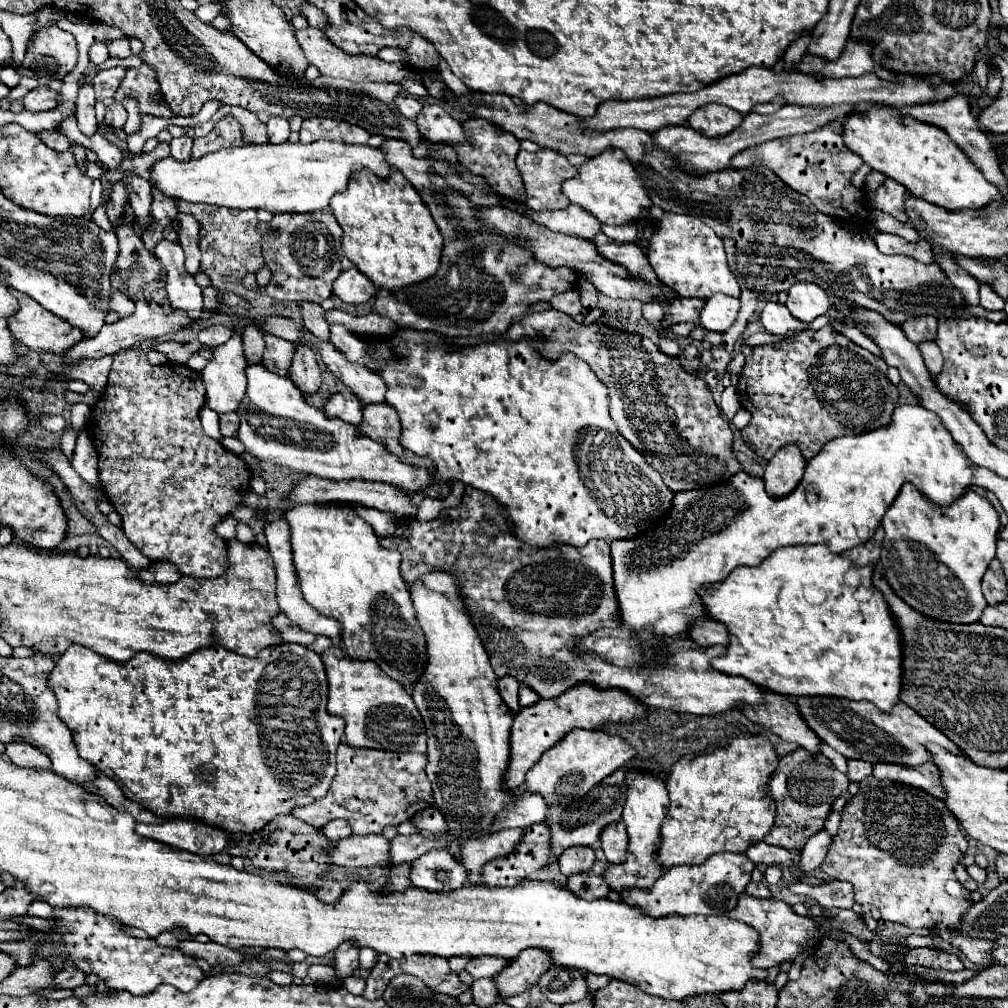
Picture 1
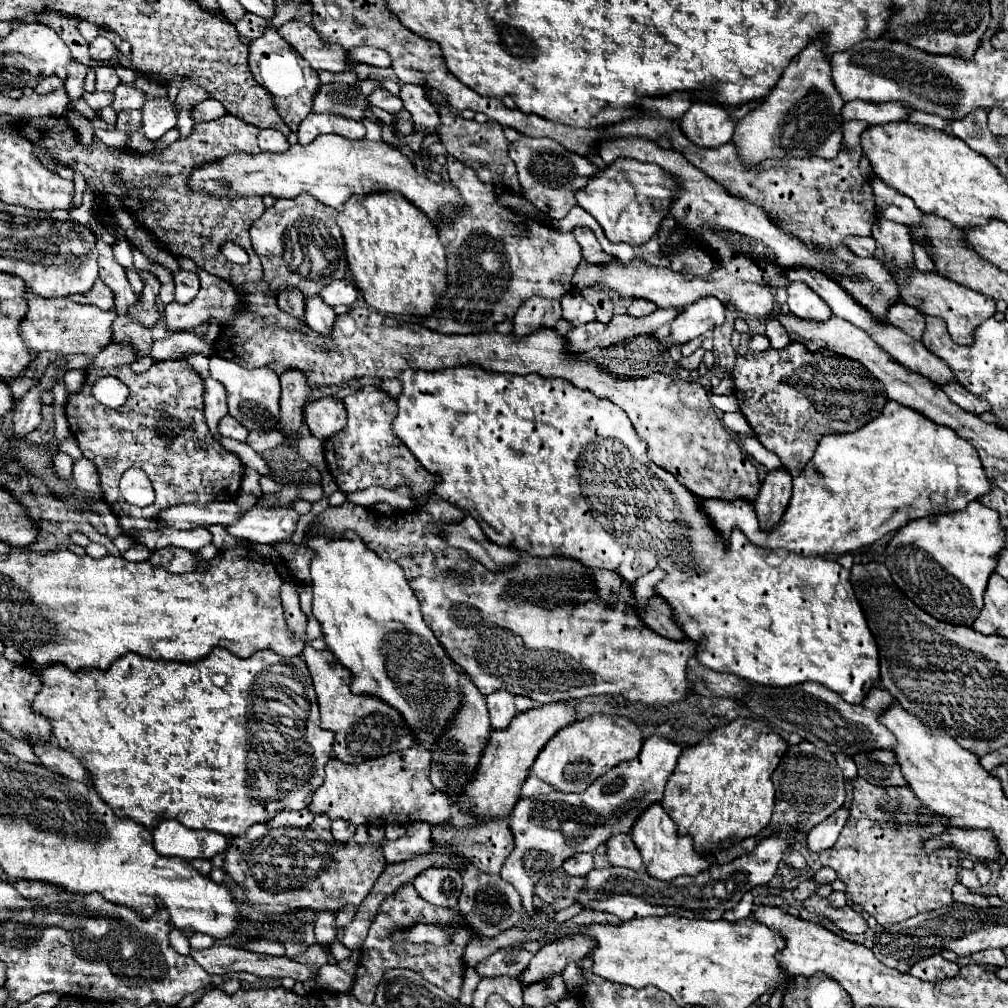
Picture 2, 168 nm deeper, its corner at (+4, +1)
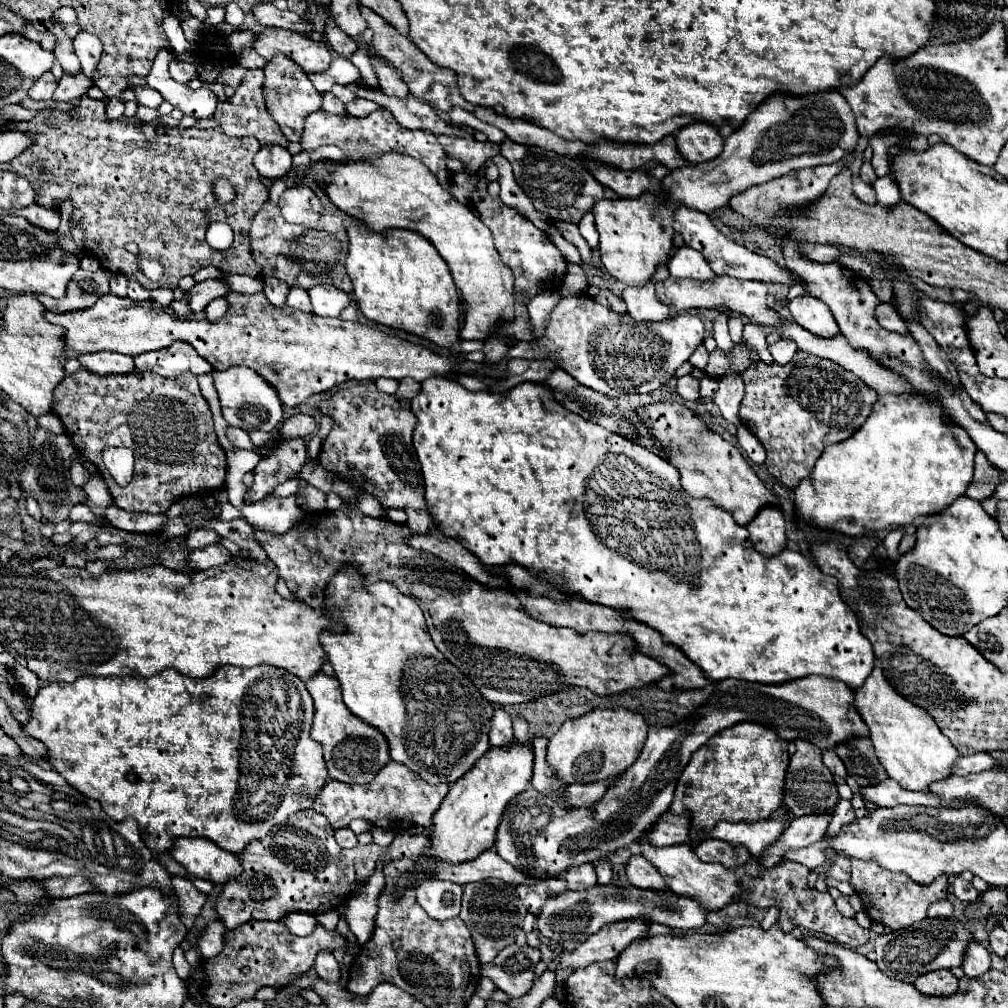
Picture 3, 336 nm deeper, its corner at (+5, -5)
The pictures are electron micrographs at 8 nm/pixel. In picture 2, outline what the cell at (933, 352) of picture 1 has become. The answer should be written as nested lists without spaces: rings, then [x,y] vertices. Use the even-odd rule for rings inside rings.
[[[952,382],[952,384],[944,384],[942,390],[950,396],[952,402],[956,402],[960,408],[964,408],[966,412],[970,414],[984,414],[984,412],[992,412],[990,404],[986,400],[980,400],[978,396],[974,396],[972,392],[968,392],[964,386],[960,386],[958,382]]]

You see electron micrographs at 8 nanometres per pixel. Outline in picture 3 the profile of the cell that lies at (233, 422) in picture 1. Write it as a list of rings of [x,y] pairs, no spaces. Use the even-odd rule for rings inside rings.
[[[227,428],[225,430],[225,434],[227,434],[227,440],[235,446],[235,448],[245,448],[245,450],[251,450],[253,448],[253,444],[251,444],[251,438],[249,438],[249,434],[245,432],[245,430],[241,430],[241,428]]]

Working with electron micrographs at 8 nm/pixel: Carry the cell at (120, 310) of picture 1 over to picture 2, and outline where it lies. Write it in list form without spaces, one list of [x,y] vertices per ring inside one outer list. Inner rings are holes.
[[[98,278],[90,292],[84,292],[84,294],[78,294],[78,296],[70,296],[72,300],[78,300],[78,302],[84,302],[84,304],[92,304],[92,306],[98,306],[102,310],[110,310],[114,308],[114,296],[112,296],[112,290]]]

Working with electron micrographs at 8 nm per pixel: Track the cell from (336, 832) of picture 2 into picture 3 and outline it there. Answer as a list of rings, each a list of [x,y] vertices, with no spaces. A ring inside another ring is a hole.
[[[337,828],[335,830],[335,840],[341,848],[353,848],[357,846],[357,836],[351,832],[351,828]]]

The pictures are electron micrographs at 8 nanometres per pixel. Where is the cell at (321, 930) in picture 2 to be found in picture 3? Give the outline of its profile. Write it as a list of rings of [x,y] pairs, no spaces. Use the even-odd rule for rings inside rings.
[[[321,950],[321,952],[317,954],[315,970],[317,970],[317,976],[325,978],[327,982],[337,982],[337,980],[341,978],[339,964],[337,964],[333,952],[329,952],[329,950]]]

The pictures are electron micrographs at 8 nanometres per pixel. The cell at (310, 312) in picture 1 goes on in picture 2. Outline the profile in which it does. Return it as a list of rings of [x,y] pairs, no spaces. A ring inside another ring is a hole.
[[[286,288],[286,290],[278,292],[278,308],[292,314],[292,316],[304,318],[304,296],[302,296],[302,292],[298,292],[296,288]]]

